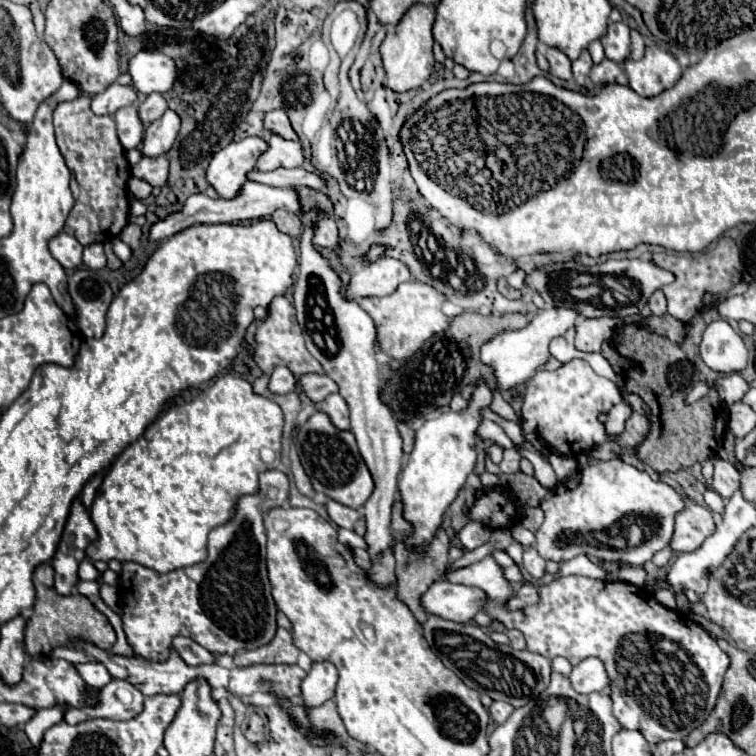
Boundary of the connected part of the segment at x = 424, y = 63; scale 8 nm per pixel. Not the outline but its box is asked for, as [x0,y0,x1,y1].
[381,3,435,91]

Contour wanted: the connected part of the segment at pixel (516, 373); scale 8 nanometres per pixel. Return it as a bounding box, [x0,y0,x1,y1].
[481,307,581,391]

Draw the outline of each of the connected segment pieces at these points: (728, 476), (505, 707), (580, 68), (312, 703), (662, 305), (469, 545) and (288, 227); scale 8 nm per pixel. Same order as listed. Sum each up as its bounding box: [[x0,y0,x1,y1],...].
[[711,455,739,499],[489,701,513,723],[573,49,593,85],[301,663,337,707],[648,290,667,315],[459,521,491,549],[271,209,303,239]]

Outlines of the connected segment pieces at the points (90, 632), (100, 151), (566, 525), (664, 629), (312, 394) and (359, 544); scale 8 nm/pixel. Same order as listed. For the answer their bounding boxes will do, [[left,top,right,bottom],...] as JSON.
[[25,563,115,659],[53,95,131,245],[533,459,687,567],[443,555,729,745],[299,373,337,403],[338,528,367,549]]

